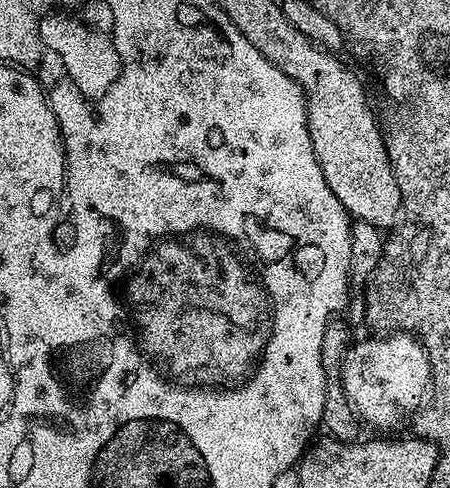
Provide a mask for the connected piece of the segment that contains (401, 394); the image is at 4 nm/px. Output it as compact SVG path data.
M406 331L371 338L375 339L363 339L348 346L341 368L343 392L366 426L368 423L379 430L376 432L391 433L424 402L431 382L431 362L418 338Z

